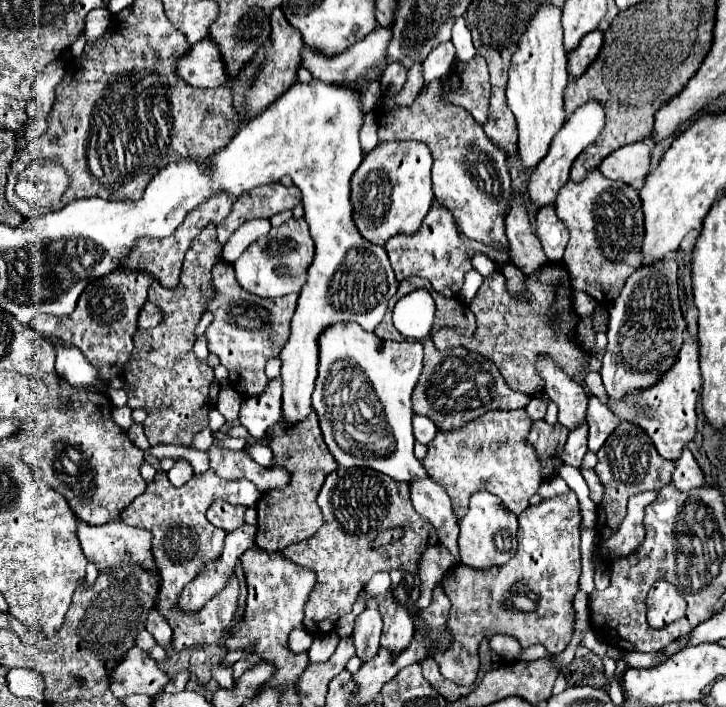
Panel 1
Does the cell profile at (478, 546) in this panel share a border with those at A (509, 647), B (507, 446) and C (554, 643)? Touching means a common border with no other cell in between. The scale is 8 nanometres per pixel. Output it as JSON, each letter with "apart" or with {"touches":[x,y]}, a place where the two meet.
{"A":"apart","B":{"touches":[494,495]},"C":{"touches":[503,563]}}

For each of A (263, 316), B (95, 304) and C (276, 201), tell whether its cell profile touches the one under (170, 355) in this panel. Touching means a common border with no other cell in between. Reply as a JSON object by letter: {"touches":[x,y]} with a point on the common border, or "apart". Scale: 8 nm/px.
{"A":{"touches":[210,286]},"B":{"touches":[130,352]},"C":{"touches":[216,236]}}

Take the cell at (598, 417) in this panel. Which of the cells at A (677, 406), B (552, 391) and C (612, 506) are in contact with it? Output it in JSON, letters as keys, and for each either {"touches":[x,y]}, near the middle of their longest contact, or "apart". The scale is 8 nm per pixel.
{"A":{"touches":[607,406]},"B":{"touches":[587,409]},"C":{"touches":[609,435]}}

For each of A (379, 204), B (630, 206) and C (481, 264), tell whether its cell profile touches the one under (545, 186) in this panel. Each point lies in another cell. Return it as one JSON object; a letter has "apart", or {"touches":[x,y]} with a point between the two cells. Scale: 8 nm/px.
{"A":"apart","B":{"touches":[558,191]},"C":"apart"}

